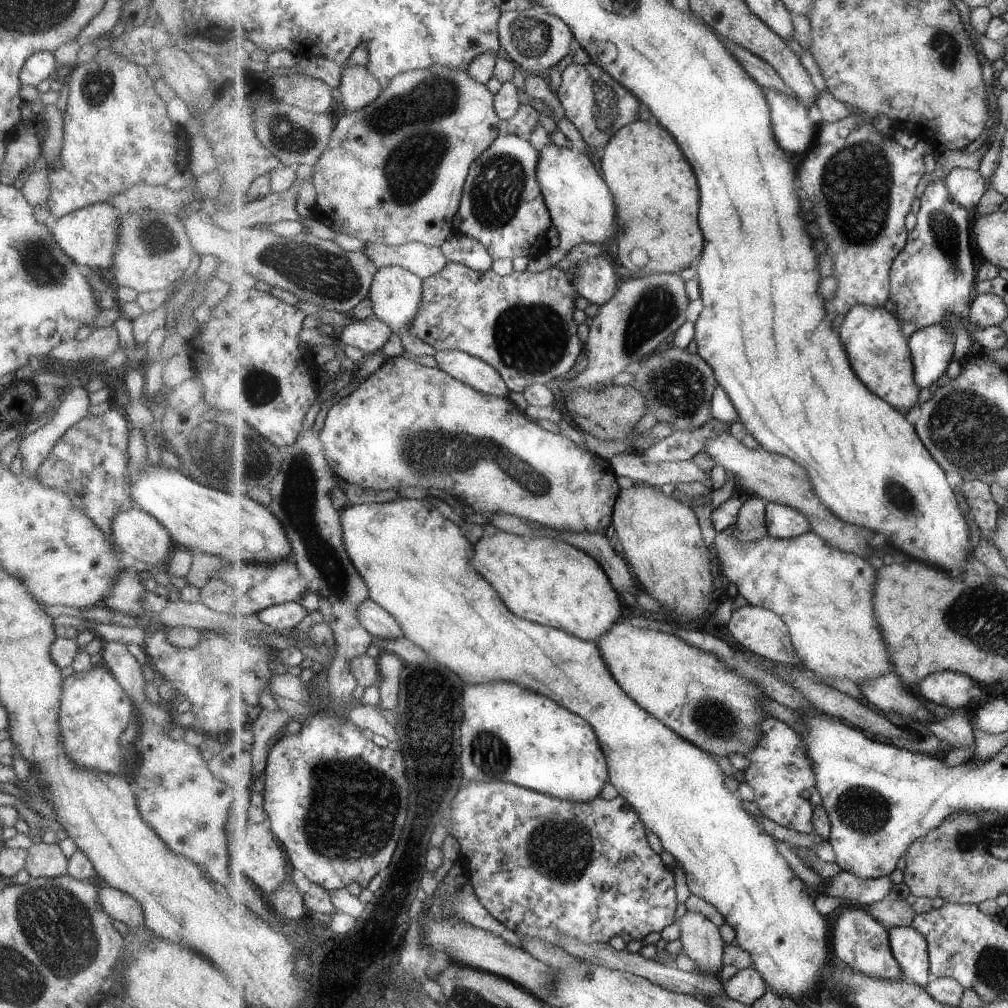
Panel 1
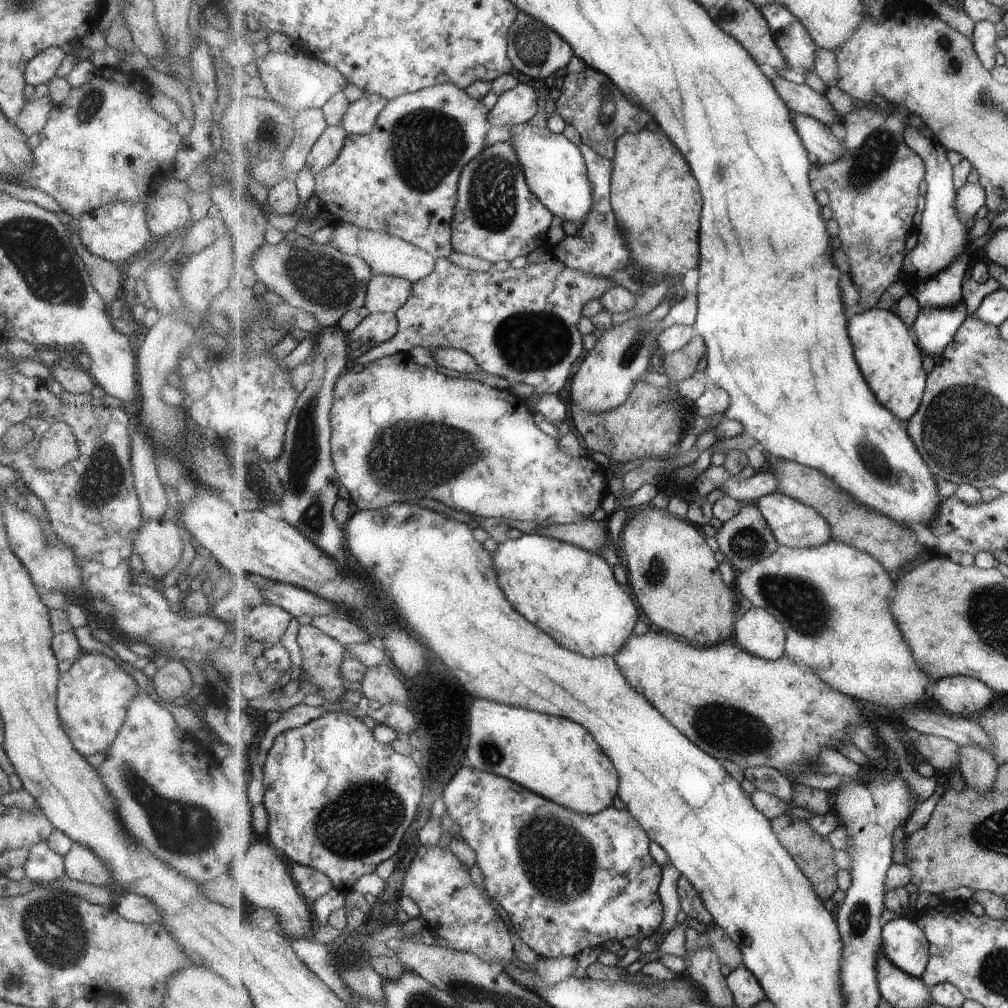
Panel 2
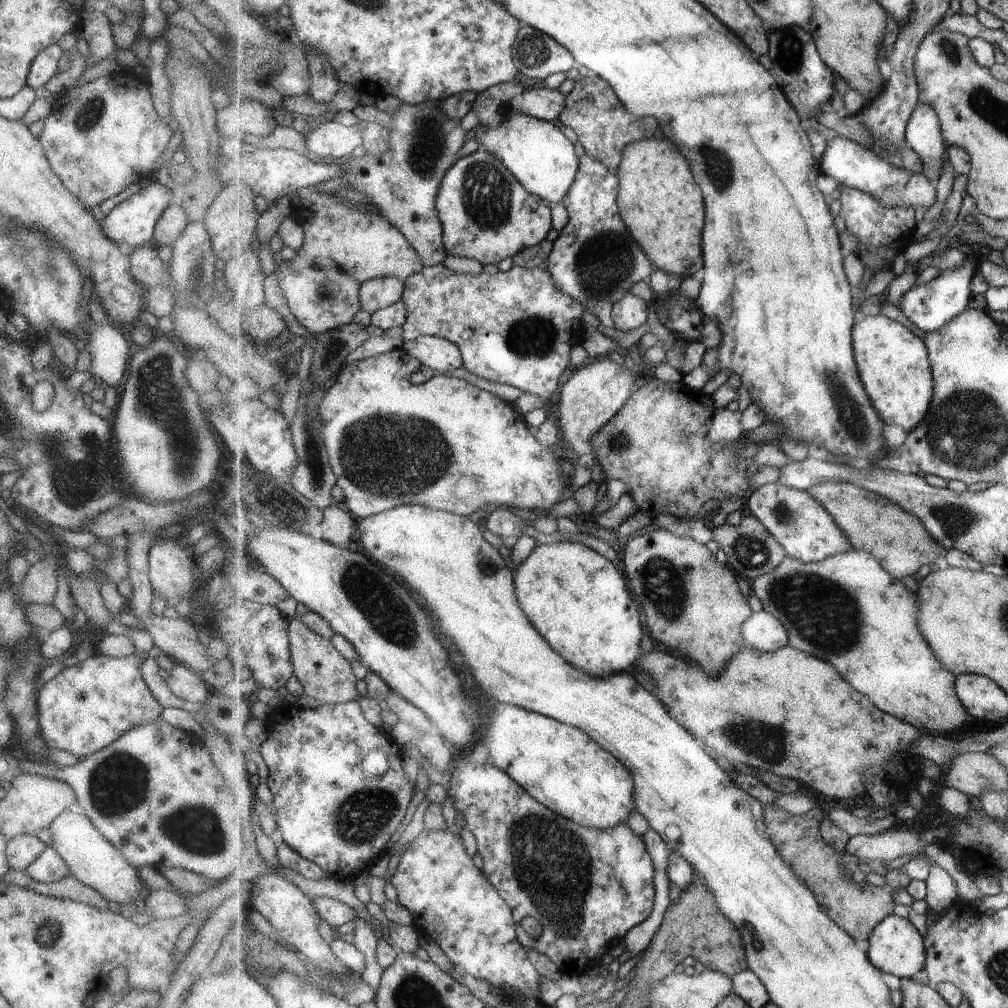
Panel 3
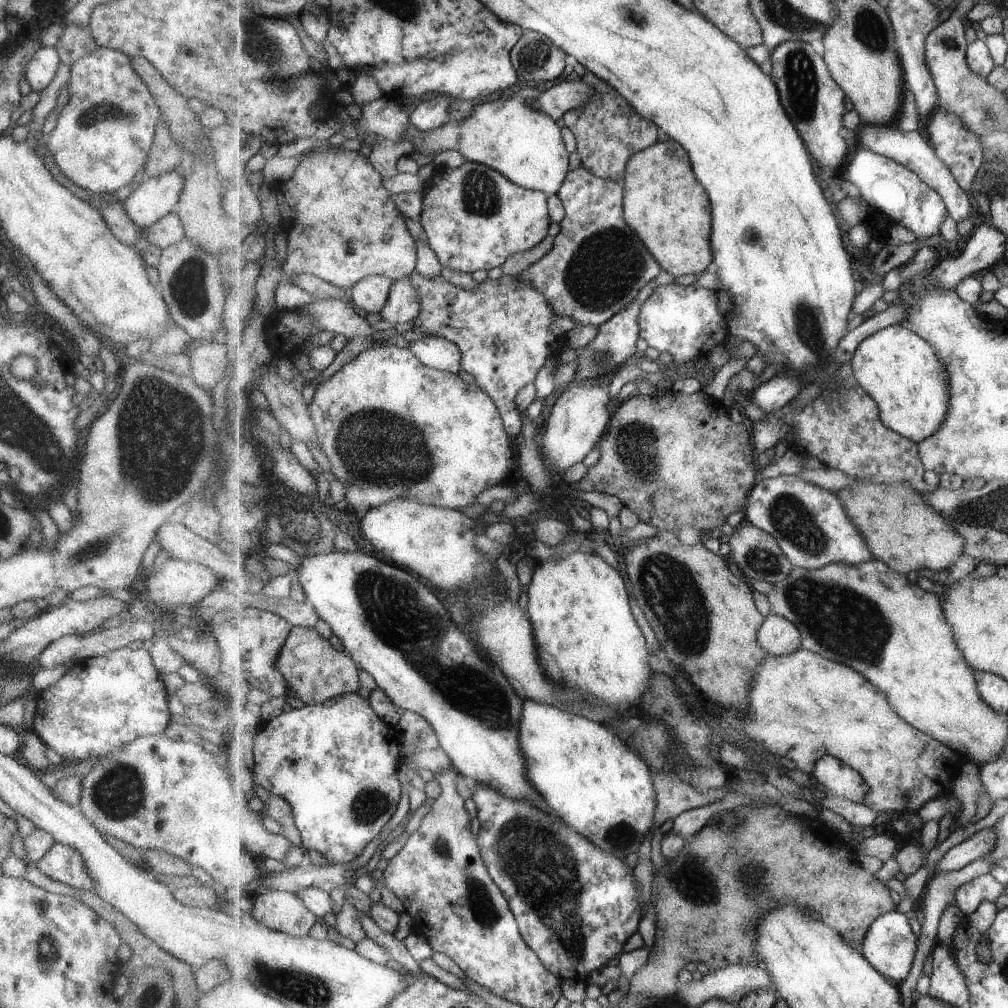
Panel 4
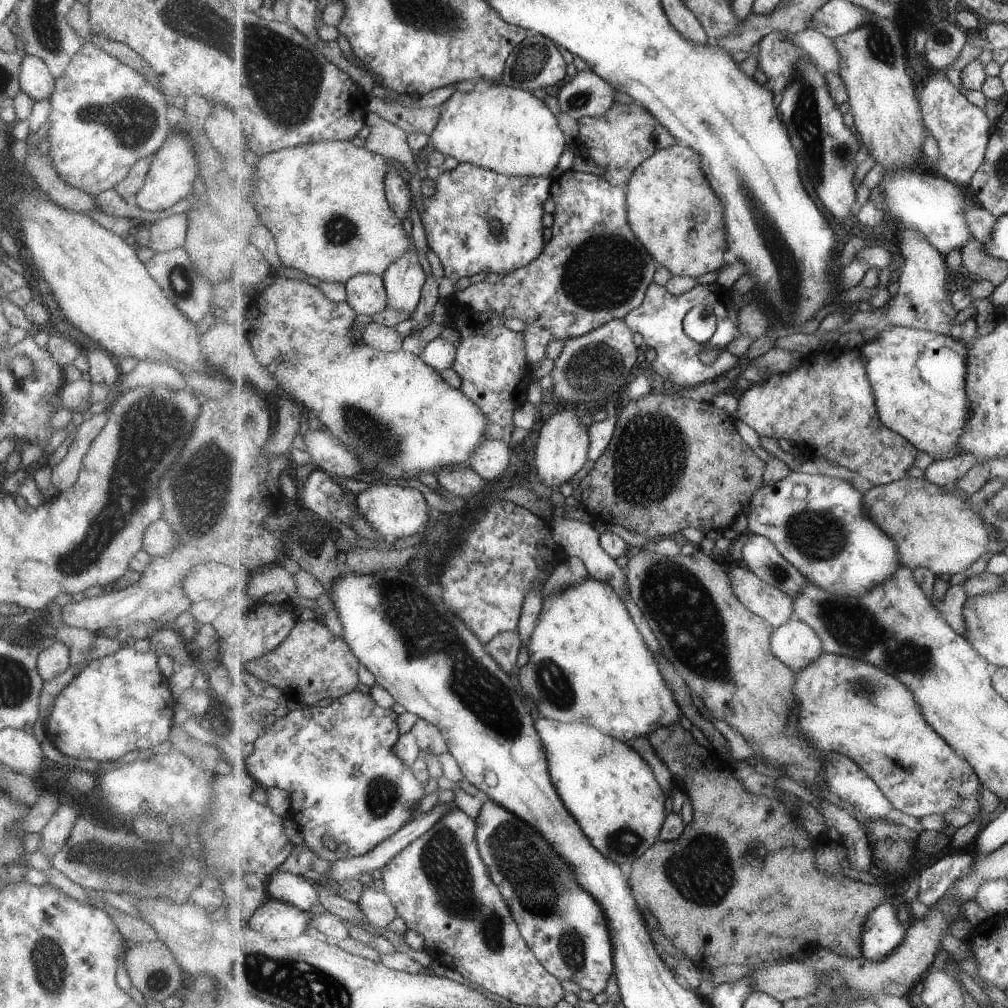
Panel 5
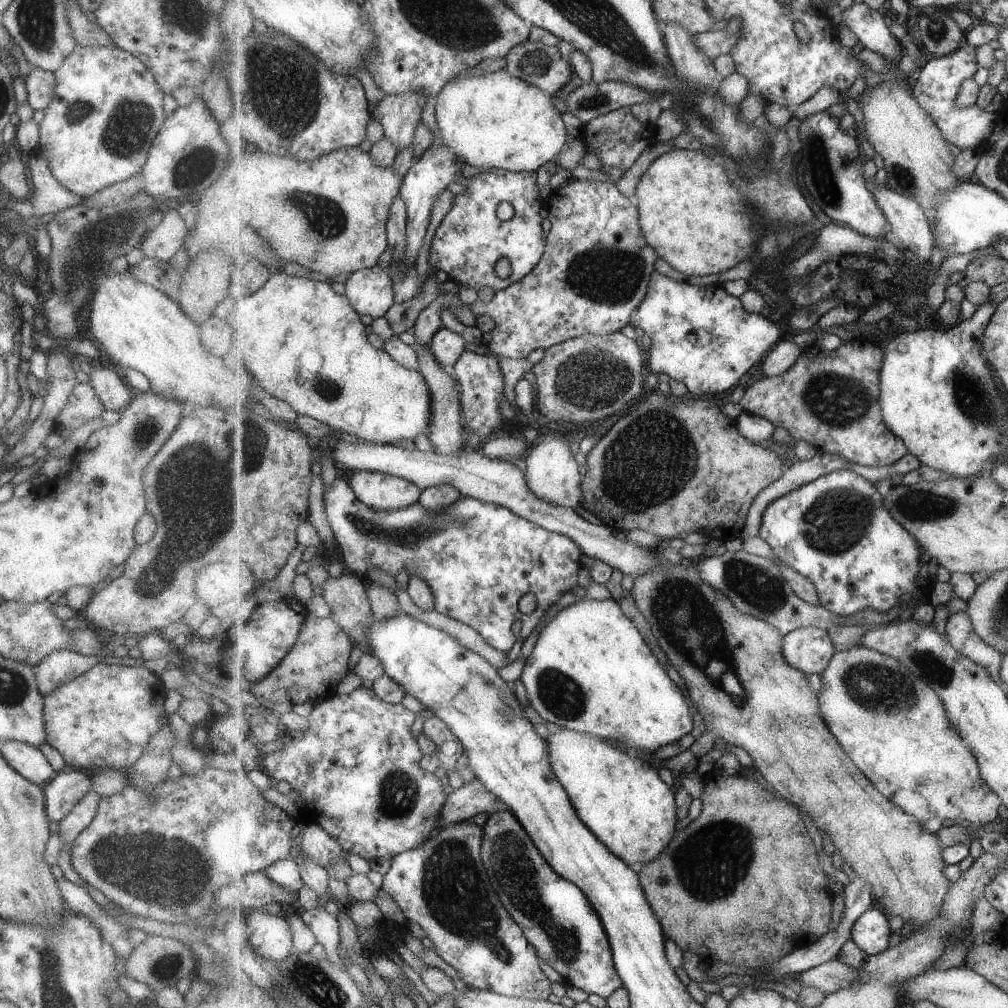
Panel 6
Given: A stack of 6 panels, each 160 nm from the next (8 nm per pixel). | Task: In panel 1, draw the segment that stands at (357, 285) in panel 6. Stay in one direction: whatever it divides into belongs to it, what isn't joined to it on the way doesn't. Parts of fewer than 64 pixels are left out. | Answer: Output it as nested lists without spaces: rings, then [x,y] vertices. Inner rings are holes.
[[[398,266],[383,267],[378,269],[377,274],[374,276],[369,293],[369,298],[373,303],[374,314],[382,318],[391,326],[394,333],[401,337],[406,352],[413,356],[413,358],[419,358],[419,356],[435,357],[438,351],[426,342],[423,342],[417,335],[408,331],[408,324],[416,318],[423,300],[423,283],[423,278],[412,273],[410,270]]]

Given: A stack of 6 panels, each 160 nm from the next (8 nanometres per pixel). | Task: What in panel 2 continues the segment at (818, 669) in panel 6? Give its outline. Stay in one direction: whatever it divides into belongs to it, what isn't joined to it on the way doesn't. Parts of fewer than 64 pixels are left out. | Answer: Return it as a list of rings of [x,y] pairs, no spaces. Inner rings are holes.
[[[750,608],[735,628],[736,642],[742,649],[773,660],[786,654],[786,627],[767,610]]]

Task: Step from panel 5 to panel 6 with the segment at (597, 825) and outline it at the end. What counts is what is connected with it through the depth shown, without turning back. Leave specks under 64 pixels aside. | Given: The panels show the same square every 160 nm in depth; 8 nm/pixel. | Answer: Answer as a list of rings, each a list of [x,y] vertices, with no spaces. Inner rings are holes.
[[[561,729],[547,736],[550,748],[551,768],[563,784],[582,822],[615,854],[622,858],[634,871],[649,862],[655,862],[669,848],[673,838],[682,828],[682,820],[677,812],[677,801],[673,790],[661,780],[658,770],[652,764],[637,756],[629,756],[617,751],[605,740],[591,734],[581,734],[575,730]]]

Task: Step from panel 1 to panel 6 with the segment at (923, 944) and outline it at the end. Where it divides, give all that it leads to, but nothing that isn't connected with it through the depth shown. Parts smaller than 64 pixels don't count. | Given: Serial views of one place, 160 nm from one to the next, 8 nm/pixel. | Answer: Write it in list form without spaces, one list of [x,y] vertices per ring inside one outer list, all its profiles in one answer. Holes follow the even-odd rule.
[[[871,908],[861,916],[852,929],[852,940],[866,954],[882,954],[889,949],[889,928],[890,917],[885,916],[881,910]]]

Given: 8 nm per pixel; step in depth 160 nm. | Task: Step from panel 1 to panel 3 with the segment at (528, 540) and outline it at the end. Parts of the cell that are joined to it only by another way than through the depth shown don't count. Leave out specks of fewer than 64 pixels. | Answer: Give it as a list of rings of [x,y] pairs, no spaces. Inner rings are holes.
[[[559,541],[550,545],[536,544],[525,562],[517,565],[513,576],[519,604],[523,604],[535,628],[547,636],[547,642],[553,644],[567,662],[597,678],[609,678],[615,672],[629,673],[635,666],[641,656],[645,630],[621,565],[615,566],[611,560],[581,543]]]

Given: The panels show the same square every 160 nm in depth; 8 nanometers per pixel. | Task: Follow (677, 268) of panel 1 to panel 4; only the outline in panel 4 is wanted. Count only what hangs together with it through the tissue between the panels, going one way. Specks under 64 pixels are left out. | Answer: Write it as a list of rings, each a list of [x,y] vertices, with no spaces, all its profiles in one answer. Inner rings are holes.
[[[673,140],[657,143],[632,156],[624,178],[627,224],[670,274],[702,275],[713,264],[711,202],[697,180],[687,150]]]

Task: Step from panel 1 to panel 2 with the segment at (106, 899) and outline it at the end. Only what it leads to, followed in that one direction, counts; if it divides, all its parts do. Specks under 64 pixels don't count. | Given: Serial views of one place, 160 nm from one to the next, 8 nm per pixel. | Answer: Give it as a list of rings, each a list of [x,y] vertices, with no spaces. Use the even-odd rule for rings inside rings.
[[[129,892],[120,894],[115,910],[121,918],[136,923],[159,923],[162,919],[156,906],[147,897]]]

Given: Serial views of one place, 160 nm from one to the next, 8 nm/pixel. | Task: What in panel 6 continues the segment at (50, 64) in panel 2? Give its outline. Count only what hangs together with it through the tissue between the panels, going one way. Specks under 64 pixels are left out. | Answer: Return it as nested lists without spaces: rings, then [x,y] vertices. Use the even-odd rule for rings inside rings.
[[[31,65],[26,75],[25,92],[27,105],[31,110],[43,111],[53,99],[54,77],[52,70],[46,67]]]

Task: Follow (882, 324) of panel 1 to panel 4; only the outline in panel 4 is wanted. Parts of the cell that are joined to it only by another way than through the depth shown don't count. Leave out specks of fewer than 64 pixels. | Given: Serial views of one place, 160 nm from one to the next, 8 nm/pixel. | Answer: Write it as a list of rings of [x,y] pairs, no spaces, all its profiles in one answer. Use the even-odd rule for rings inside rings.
[[[891,325],[866,338],[851,362],[853,376],[879,405],[887,428],[919,444],[937,434],[948,420],[950,376],[938,350],[906,325]]]

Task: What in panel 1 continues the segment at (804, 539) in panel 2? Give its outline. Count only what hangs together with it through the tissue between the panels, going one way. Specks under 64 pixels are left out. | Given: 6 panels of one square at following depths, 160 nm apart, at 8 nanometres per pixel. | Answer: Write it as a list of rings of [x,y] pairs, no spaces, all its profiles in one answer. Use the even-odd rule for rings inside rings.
[[[768,502],[766,506],[768,534],[778,539],[792,539],[812,530],[810,518],[789,505]]]

